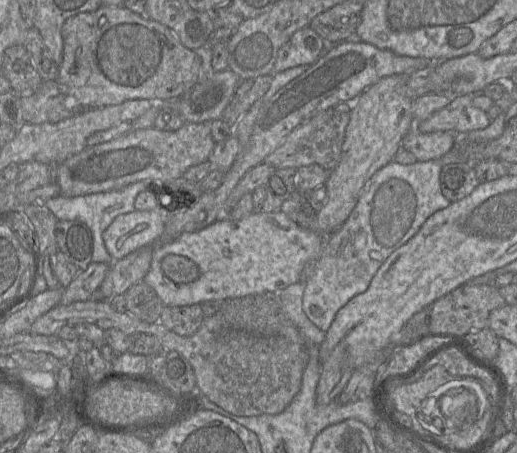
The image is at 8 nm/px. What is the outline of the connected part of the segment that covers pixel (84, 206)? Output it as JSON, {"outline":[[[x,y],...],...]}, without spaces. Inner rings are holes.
{"outline":[[[138,181],[119,190],[91,193],[74,197],[58,195],[48,199],[44,204],[58,220],[75,220],[85,223],[90,228],[93,235],[92,262],[112,264],[114,260],[105,247],[102,234],[116,216],[135,211],[134,203],[136,196],[140,192],[150,189],[151,185],[152,181]]]}

